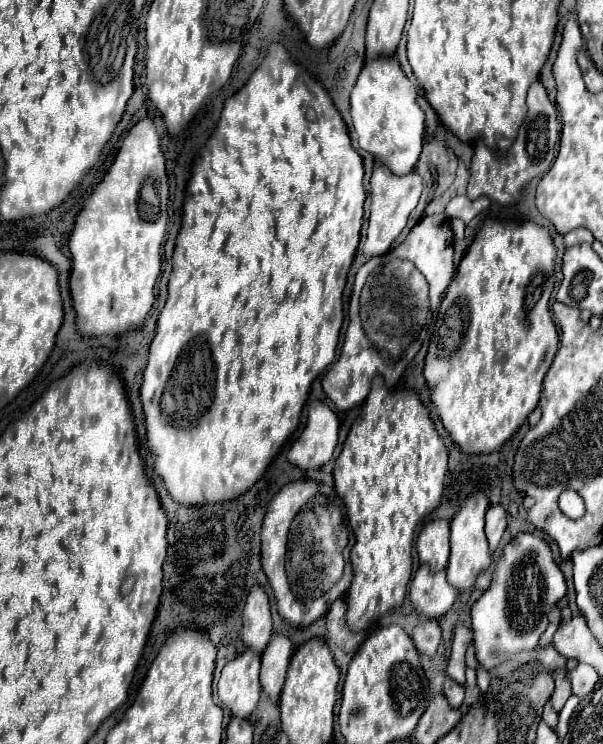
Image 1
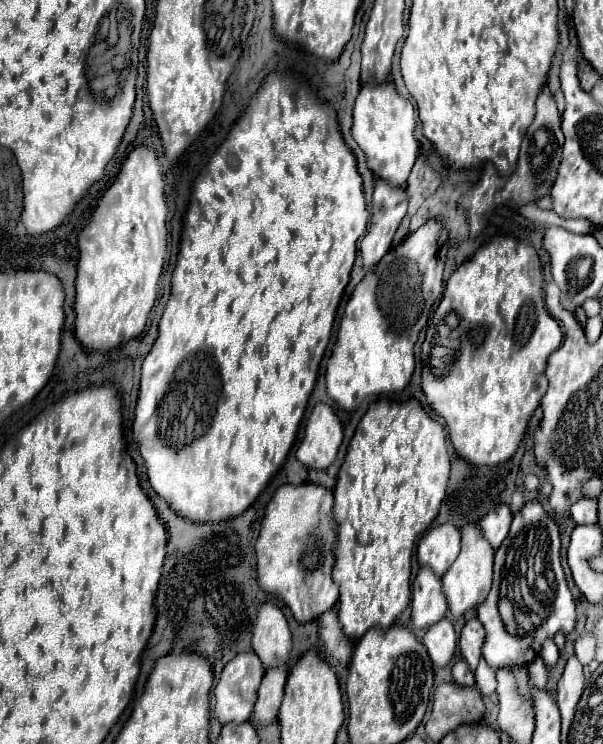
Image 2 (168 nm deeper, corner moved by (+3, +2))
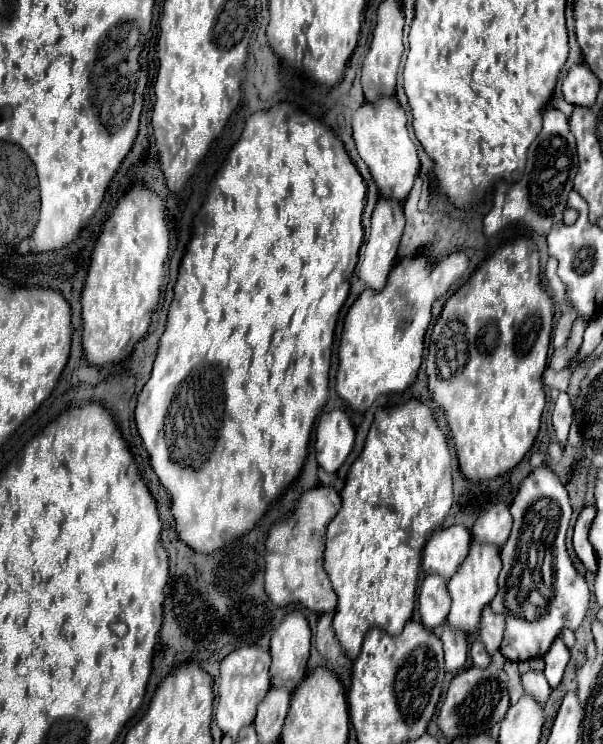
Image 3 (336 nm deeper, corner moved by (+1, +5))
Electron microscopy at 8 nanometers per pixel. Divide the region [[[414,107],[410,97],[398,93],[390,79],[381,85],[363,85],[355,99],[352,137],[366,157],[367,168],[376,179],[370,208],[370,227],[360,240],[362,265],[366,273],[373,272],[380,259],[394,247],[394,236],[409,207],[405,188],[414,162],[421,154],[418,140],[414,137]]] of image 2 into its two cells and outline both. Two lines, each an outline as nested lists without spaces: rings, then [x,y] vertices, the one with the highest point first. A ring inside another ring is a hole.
[[[390,79],[381,85],[363,85],[353,106],[352,137],[366,157],[367,168],[372,171],[374,178],[376,180],[383,179],[392,187],[406,188],[414,162],[421,154],[418,140],[414,137],[414,127],[416,127],[414,107],[414,102],[411,101],[410,97],[398,93]]]
[[[383,179],[376,180],[370,227],[360,240],[364,271],[373,272],[386,253],[393,248],[394,236],[406,216],[409,199],[405,188],[392,187]]]

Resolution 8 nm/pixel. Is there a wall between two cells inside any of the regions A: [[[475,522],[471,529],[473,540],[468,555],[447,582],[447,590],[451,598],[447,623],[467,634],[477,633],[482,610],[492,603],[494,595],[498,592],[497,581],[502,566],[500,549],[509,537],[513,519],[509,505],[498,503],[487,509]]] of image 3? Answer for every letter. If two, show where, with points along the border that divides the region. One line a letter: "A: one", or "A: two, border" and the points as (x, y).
A: two, border (473, 539), (476, 538), (500, 547)

